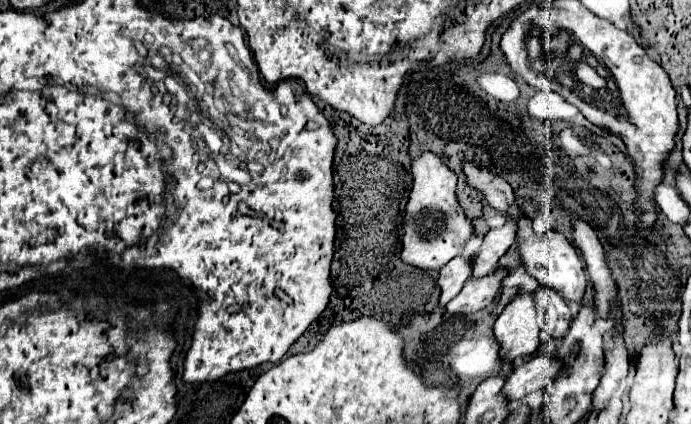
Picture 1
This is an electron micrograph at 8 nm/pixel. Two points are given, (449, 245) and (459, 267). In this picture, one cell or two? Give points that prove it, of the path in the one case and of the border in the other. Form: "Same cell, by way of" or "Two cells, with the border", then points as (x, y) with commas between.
Two cells, with the border (438, 271), (441, 268), (444, 268), (445, 264), (448, 264), (451, 260), (453, 260), (453, 258), (456, 258), (457, 256), (462, 256), (464, 254)

